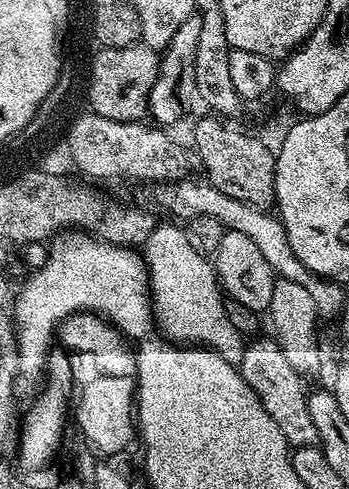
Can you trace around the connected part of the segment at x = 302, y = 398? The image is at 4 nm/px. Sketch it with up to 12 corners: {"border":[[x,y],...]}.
{"border":[[273,338],[242,355],[256,390],[291,449],[319,443],[308,388]]}

